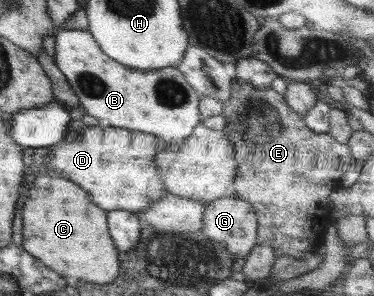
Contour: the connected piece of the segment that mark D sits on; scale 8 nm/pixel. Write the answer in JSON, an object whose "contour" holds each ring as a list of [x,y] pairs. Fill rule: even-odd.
{"contour":[[[108,124],[96,125],[82,129],[75,138],[69,138],[65,132],[59,143],[48,146],[49,157],[44,168],[61,172],[67,180],[81,186],[91,198],[91,202],[103,210],[119,210],[121,208],[121,210],[135,213],[151,207],[151,204],[167,195],[165,184],[157,172],[156,158],[153,158],[155,154],[159,153],[157,147],[157,138],[151,134],[130,131]]]}

